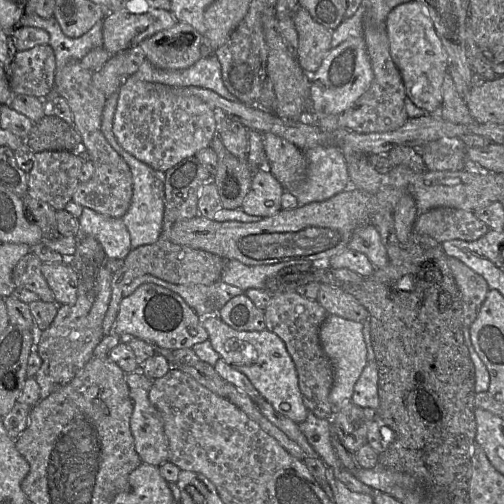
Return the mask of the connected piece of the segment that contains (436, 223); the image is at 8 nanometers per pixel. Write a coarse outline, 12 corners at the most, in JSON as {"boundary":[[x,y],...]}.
{"boundary":[[474,212],[420,213],[416,235],[475,241],[489,230]]}

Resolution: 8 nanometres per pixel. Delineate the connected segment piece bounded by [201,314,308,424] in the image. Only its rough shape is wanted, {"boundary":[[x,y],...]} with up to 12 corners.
{"boundary":[[201,317],[220,358],[296,424],[308,409],[295,363],[267,329]]}

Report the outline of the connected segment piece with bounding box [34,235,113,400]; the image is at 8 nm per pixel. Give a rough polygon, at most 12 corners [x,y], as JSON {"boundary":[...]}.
{"boundary":[[80,235],[65,256],[77,300],[36,332],[40,400],[68,384],[104,337],[112,272]]}

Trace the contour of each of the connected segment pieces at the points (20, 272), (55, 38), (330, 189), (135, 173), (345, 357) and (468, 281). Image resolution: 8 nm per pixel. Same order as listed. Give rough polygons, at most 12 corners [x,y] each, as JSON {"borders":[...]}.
{"borders":[[[26,254],[14,267],[16,288],[54,302],[37,255]],[[31,15],[23,25],[49,33],[58,70],[103,45],[102,22],[79,38],[54,17]],[[338,147],[304,151],[306,180],[291,193],[298,206],[351,187]],[[119,92],[107,99],[101,131],[132,174],[132,200],[121,219],[131,247],[152,244],[164,215],[163,173],[116,141]],[[329,314],[320,327],[334,370],[333,406],[351,400],[367,364],[363,322]],[[460,260],[448,266],[460,289],[469,331],[486,299],[487,281]]]}

